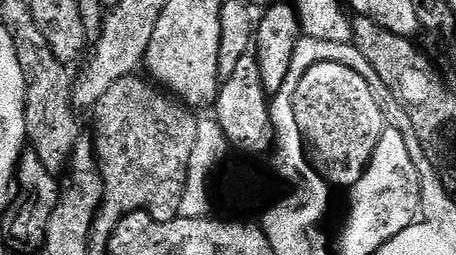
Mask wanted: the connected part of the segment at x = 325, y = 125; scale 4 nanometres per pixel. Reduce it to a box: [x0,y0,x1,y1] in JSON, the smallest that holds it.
[292,62,386,187]

